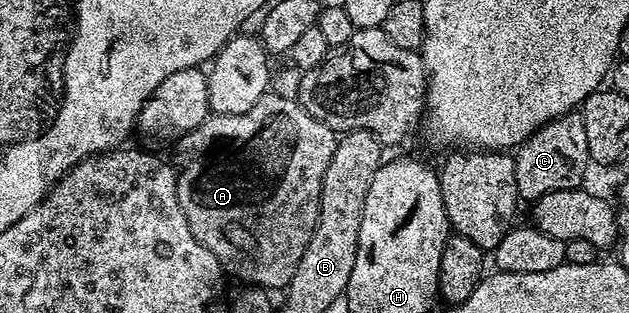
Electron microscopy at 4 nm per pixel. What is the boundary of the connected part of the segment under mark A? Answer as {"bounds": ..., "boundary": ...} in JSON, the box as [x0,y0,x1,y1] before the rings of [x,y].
{"bounds":[175,93,337,289],"boundary":[[[269,93],[263,95],[246,113],[234,113],[233,115],[213,115],[202,121],[190,133],[186,133],[175,144],[176,159],[176,188],[178,189],[178,205],[182,205],[182,213],[190,225],[190,233],[200,240],[214,257],[218,257],[220,266],[224,268],[229,276],[237,275],[248,285],[255,285],[265,289],[272,287],[287,288],[288,283],[294,277],[294,269],[298,269],[298,261],[302,261],[302,253],[306,253],[306,245],[310,245],[310,237],[316,228],[318,213],[320,212],[320,194],[322,193],[322,181],[326,177],[326,167],[330,165],[330,157],[334,157],[336,148],[337,132],[331,131],[322,121],[318,121],[306,109],[301,107],[295,98],[287,99],[284,95]]]}

